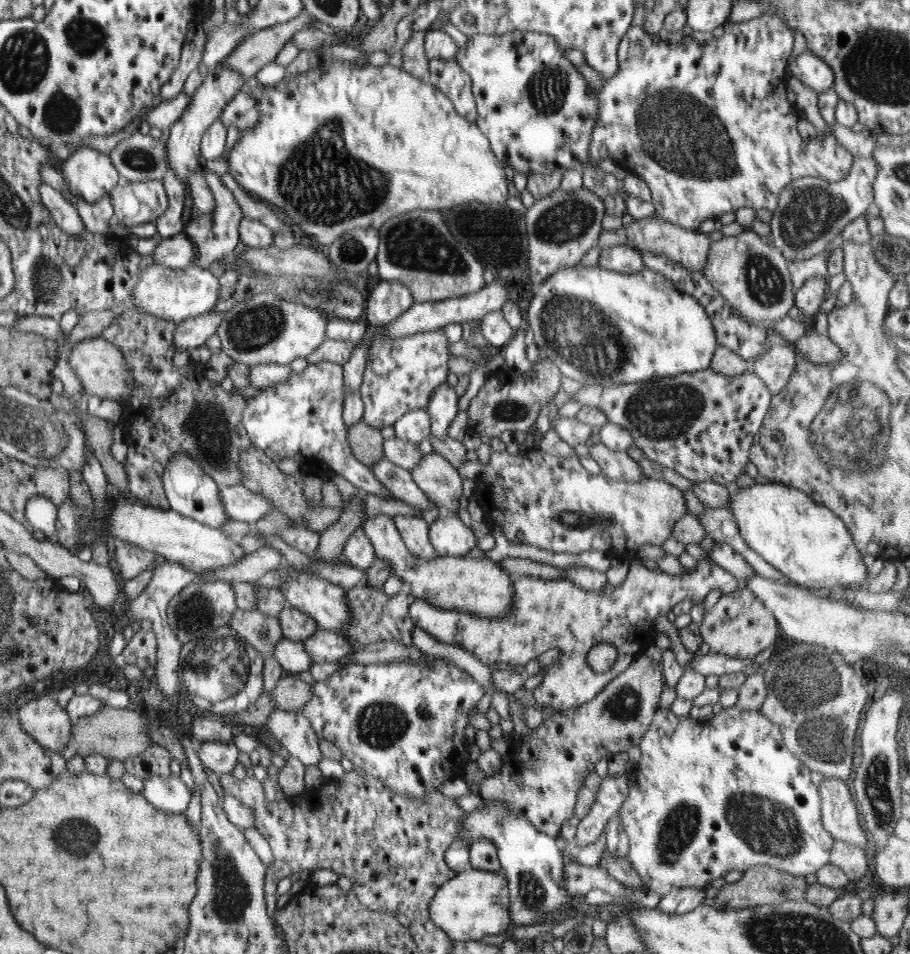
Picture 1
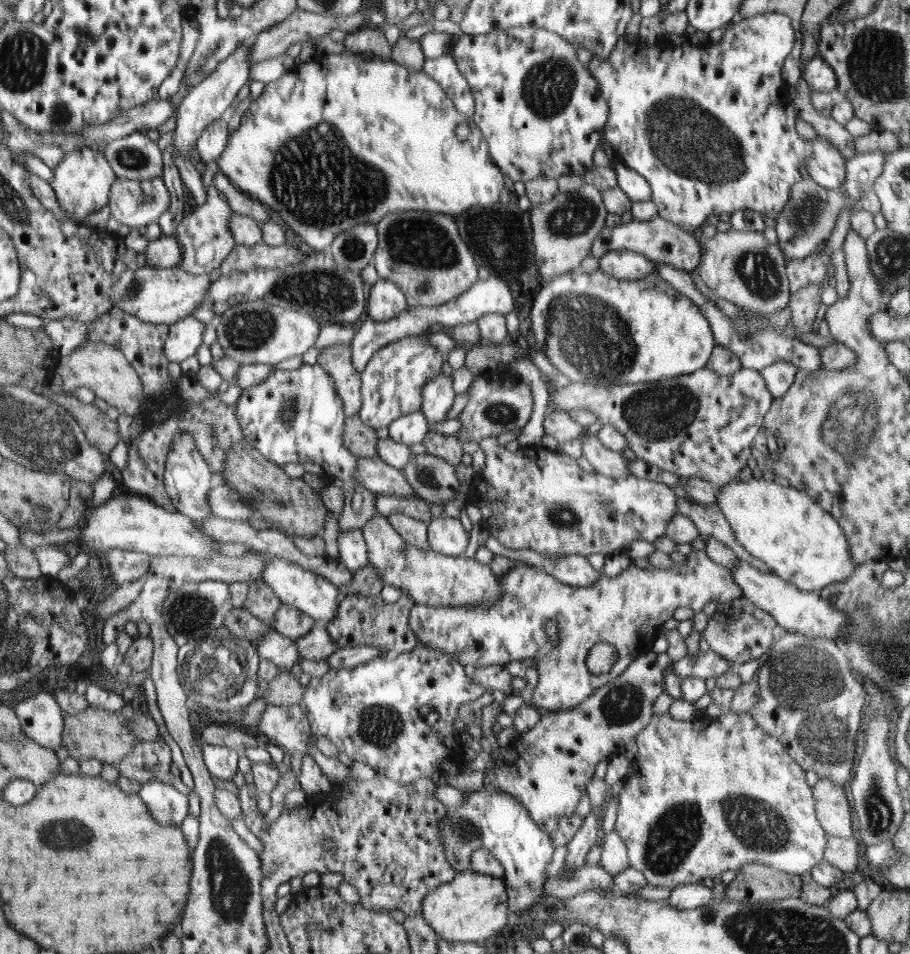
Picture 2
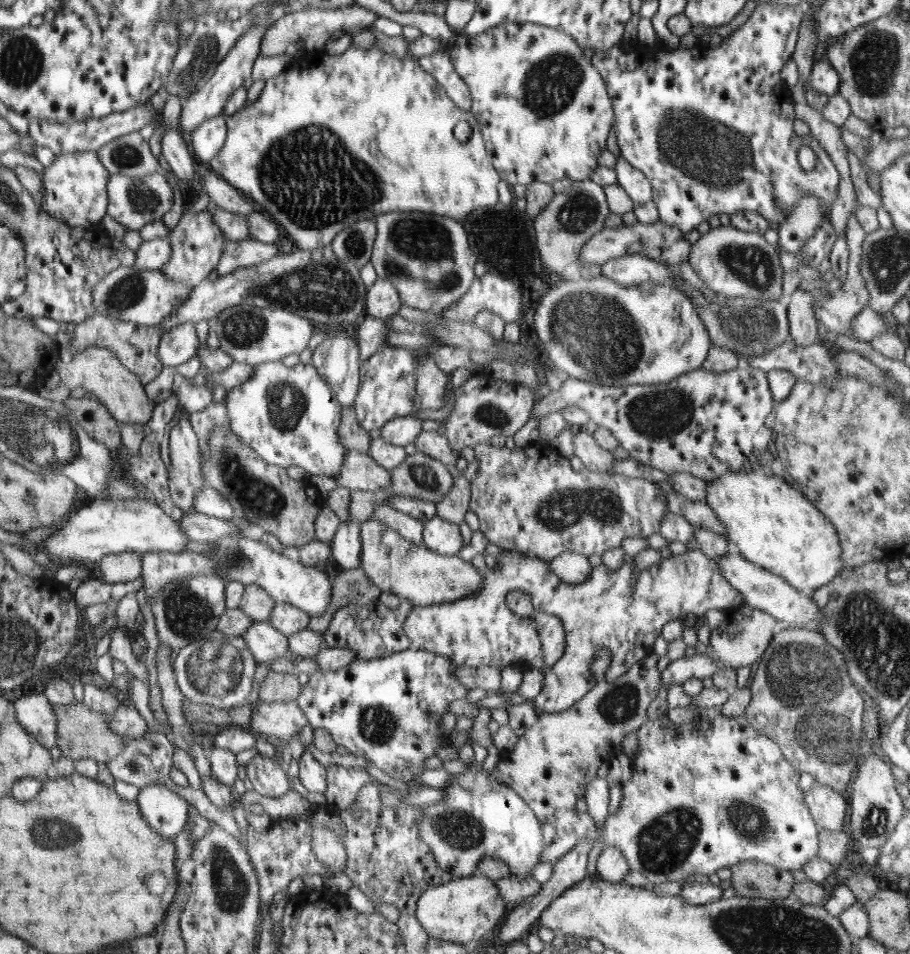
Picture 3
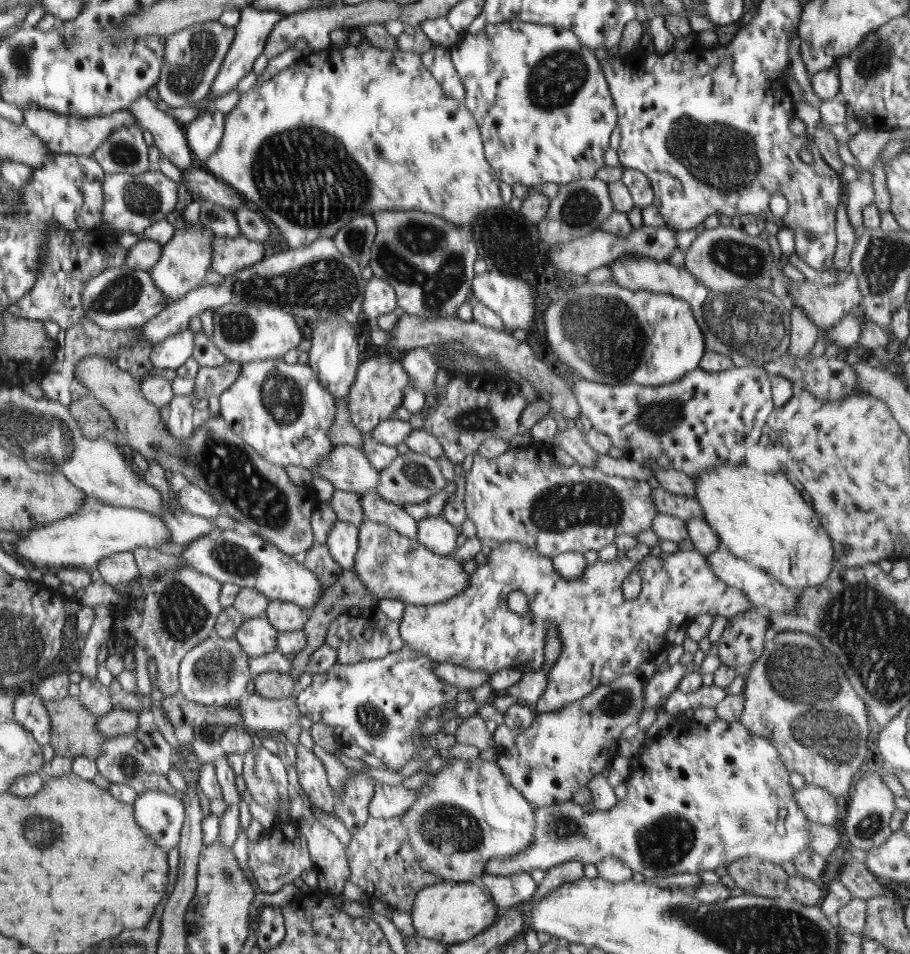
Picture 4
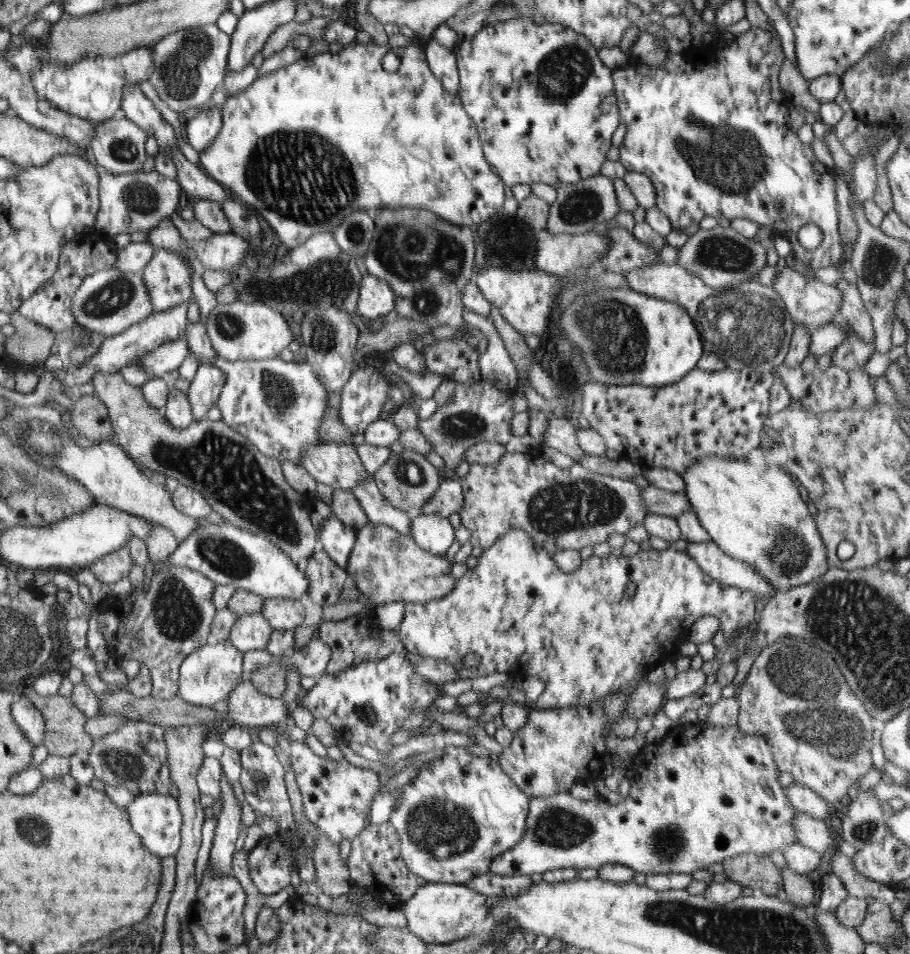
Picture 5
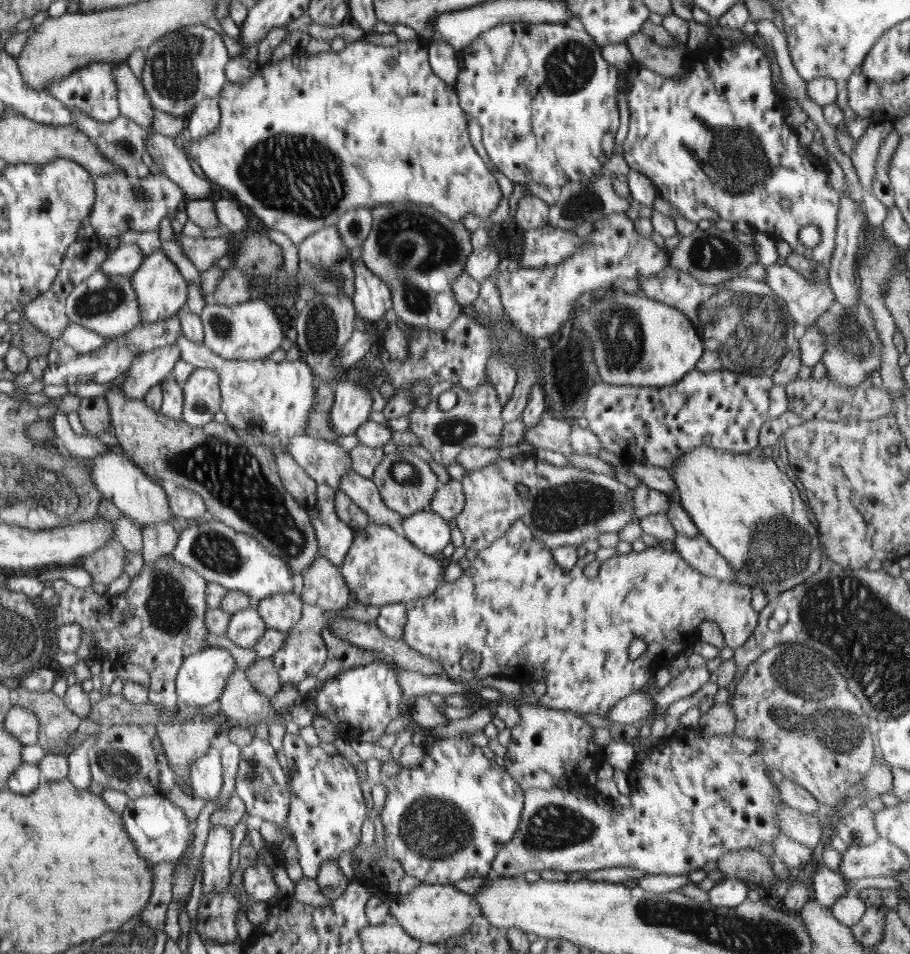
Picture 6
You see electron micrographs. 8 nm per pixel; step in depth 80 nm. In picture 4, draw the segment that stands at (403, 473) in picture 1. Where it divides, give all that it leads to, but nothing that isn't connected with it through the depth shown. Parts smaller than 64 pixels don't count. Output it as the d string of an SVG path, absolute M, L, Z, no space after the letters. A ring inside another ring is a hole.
M336 445L329 454L321 456L316 475L329 480L336 489L364 493L379 486L380 473L359 447Z

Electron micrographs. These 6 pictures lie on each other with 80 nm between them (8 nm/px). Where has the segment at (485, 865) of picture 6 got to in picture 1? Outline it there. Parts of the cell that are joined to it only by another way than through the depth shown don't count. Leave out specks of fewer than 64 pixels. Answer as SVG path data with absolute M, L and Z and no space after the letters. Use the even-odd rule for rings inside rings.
M482 798L482 802L485 808L464 814L464 821L460 821L462 831L458 834L468 848L476 840L490 840L496 845L501 870L508 881L509 915L512 922L515 925L534 925L544 922L546 916L556 910L567 910L564 904L573 900L562 886L567 860L555 838L541 832L524 814L510 811L500 801Z

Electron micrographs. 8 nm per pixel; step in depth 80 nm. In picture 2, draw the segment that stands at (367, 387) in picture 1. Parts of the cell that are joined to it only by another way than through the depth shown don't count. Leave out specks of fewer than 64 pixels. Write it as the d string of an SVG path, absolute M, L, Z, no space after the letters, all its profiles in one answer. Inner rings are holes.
M417 335L386 344L360 373L362 407L357 416L370 430L388 427L394 420L419 411L424 385L443 372L442 354L424 337Z

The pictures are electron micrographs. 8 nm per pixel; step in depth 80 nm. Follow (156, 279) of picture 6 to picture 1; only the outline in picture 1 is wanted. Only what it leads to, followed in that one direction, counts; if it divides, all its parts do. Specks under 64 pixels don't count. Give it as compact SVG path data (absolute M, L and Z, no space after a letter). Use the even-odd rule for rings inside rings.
M205 169L204 175L216 201L215 209L207 214L196 215L192 220L186 222L187 226L183 229L193 240L191 243L194 243L197 248L195 264L192 267L211 270L218 260L224 258L229 252L233 252L242 242L242 238L239 236L239 226L244 216L239 201L236 200L231 189L223 183L221 176L207 169Z

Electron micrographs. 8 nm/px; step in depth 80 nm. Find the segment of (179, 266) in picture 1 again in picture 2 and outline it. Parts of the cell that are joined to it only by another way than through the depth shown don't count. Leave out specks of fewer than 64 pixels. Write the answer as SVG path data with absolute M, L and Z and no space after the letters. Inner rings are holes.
M162 236L158 240L149 241L143 254L146 268L172 269L179 266L183 250L174 236Z

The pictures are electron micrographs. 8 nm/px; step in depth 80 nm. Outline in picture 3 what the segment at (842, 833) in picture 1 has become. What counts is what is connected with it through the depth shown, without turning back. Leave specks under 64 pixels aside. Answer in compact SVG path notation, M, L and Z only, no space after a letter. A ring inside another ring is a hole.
M814 784L804 793L804 806L808 806L818 828L847 831L847 796L824 784Z

